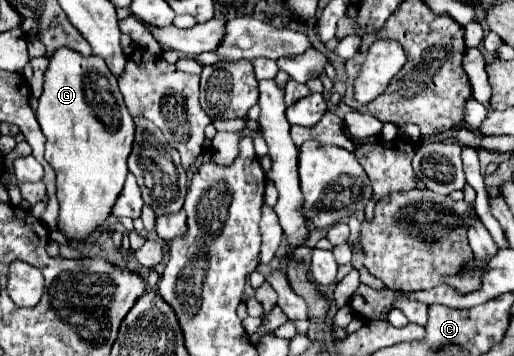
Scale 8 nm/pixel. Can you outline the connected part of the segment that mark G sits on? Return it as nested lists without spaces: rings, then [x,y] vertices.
[[[60,47],[48,61],[50,63],[44,73],[44,91],[38,99],[36,119],[42,127],[42,133],[46,135],[46,161],[56,171],[56,195],[60,203],[58,229],[68,239],[84,241],[94,229],[98,229],[108,219],[110,209],[122,191],[122,185],[128,175],[126,159],[132,151],[136,125],[118,89],[118,81],[108,71],[104,59],[98,59],[96,55],[84,57],[74,49]]]

